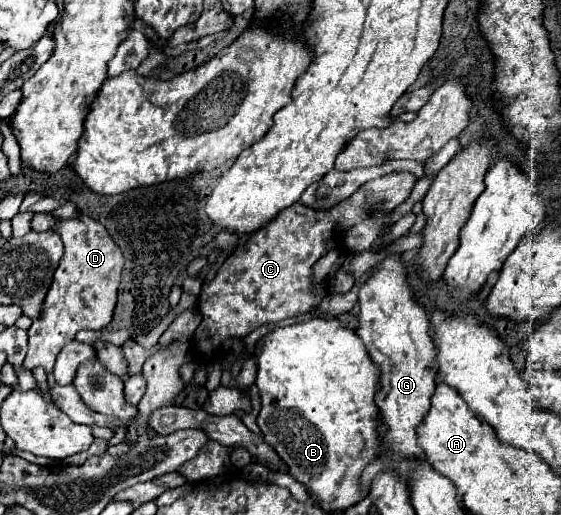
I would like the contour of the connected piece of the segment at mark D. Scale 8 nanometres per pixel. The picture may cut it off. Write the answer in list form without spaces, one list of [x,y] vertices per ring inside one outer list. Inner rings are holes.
[[[76,216],[58,220],[52,230],[60,234],[64,242],[64,256],[56,270],[54,282],[48,290],[44,312],[32,322],[28,330],[28,358],[24,360],[28,370],[42,366],[48,374],[54,368],[58,352],[74,340],[80,330],[102,330],[108,326],[117,304],[118,287],[121,280],[124,256],[108,236],[106,228],[92,218]]]

